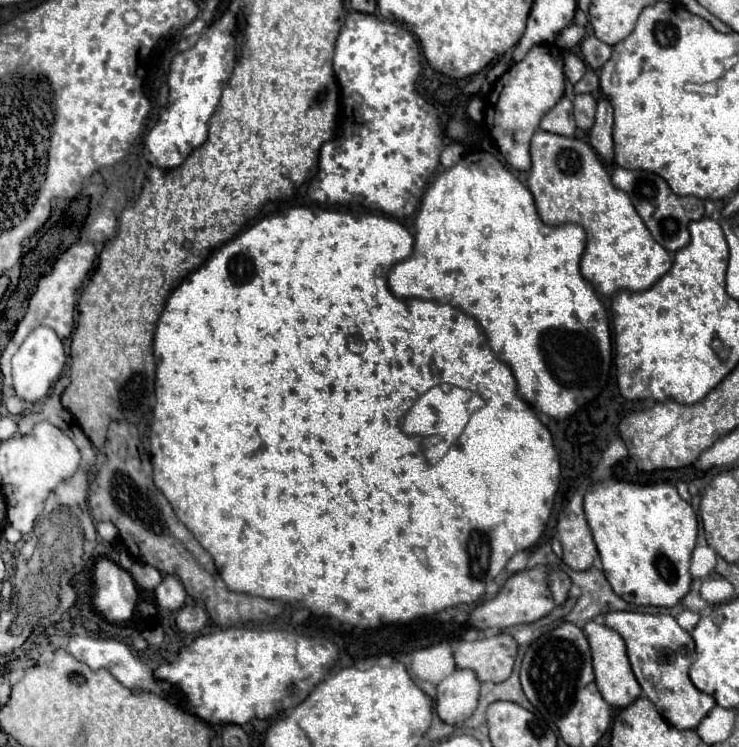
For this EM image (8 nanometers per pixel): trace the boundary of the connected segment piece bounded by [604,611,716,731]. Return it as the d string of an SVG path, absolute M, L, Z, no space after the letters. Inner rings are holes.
M610 611L604 615L604 625L624 637L632 671L634 671L644 695L656 705L656 709L662 713L662 717L680 731L696 729L698 723L716 705L716 701L710 695L698 691L688 677L688 667L696 659L692 635L688 631L684 631L672 615L648 615L648 613L638 613L638 611ZM650 659L652 659L652 663L658 665L660 679L648 679L644 675L642 667Z

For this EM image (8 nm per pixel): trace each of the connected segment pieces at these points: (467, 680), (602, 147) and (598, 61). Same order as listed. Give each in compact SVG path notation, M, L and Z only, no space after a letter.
M456 669L436 687L436 715L448 725L466 721L478 705L478 689L480 683L474 671Z
M600 99L598 101L598 109L596 109L596 123L590 129L588 135L590 145L594 147L594 151L600 155L600 159L604 163L612 163L614 161L614 141L612 141L612 105L608 103L608 99Z
M584 37L582 41L580 41L580 57L584 59L584 63L590 67L590 69L594 69L594 71L598 71L608 59L610 59L610 53L612 53L612 47L610 45L606 45L606 43L600 43L596 37Z

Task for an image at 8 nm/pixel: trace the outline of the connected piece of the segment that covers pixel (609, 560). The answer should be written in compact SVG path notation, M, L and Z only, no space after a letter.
M616 479L596 483L584 495L584 513L614 593L634 605L674 607L690 589L690 557L698 521L674 485L634 485Z

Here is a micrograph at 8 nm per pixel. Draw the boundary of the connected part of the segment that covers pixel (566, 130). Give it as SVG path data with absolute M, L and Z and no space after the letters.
M562 97L540 121L540 129L556 135L568 135L572 137L576 131L574 115L572 115L572 101L568 97Z

